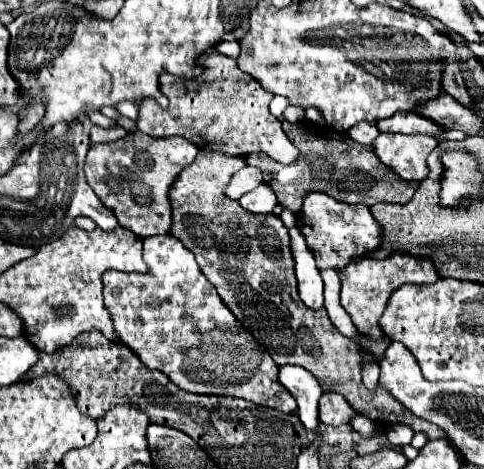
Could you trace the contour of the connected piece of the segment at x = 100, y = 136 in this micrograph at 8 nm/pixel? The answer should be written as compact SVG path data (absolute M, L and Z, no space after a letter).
M93 126L89 134L91 144L96 145L96 143L108 143L117 141L118 139L126 136L128 131L125 129L104 129L100 126Z

